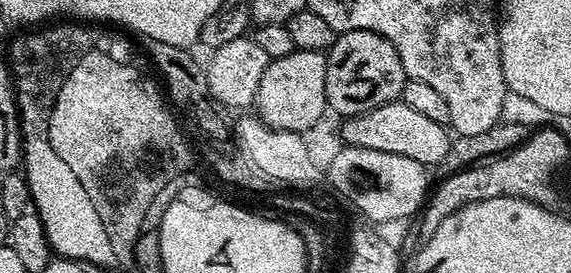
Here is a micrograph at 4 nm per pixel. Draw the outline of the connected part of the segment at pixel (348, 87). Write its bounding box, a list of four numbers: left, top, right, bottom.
[326,30,407,119]

